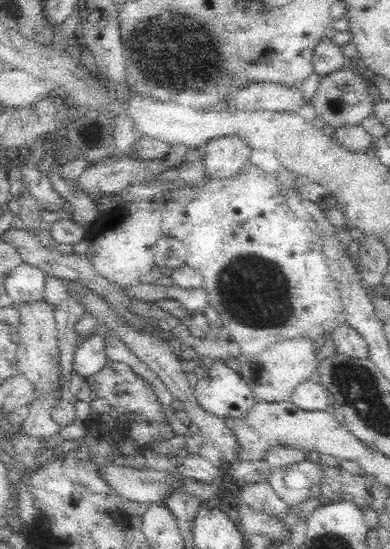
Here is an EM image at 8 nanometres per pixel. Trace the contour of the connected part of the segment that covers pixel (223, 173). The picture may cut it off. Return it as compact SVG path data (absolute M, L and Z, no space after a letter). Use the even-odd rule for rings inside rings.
M237 136L206 141L201 149L204 151L204 156L200 165L204 176L224 179L237 174L255 155L242 141Z

